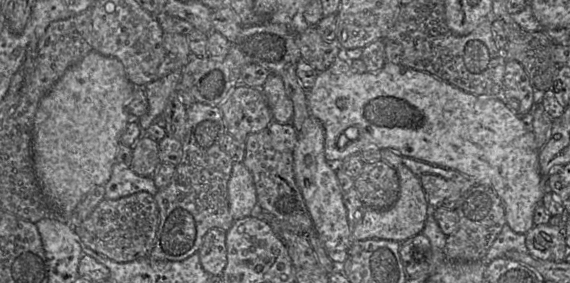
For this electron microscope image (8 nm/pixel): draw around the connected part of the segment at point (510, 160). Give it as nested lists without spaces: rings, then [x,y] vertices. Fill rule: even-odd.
[[[341,49],[334,62],[324,71],[319,72],[314,85],[307,90],[306,99],[310,115],[317,118],[324,127],[325,140],[324,140],[324,153],[326,160],[332,164],[340,164],[347,157],[353,154],[361,154],[363,151],[370,148],[391,149],[399,153],[403,157],[409,157],[416,160],[421,160],[432,165],[440,166],[446,169],[454,169],[465,176],[473,178],[476,185],[489,185],[497,195],[501,198],[504,209],[506,224],[516,233],[526,234],[531,228],[534,227],[533,214],[537,205],[541,204],[542,198],[547,192],[546,176],[543,176],[539,166],[539,152],[537,147],[535,134],[530,126],[528,126],[521,116],[516,114],[502,99],[495,95],[475,95],[467,93],[450,83],[432,75],[425,71],[419,71],[413,68],[405,67],[402,64],[394,64],[386,62],[383,68],[378,72],[355,72],[350,65],[351,61],[345,56],[347,49]],[[349,127],[356,127],[358,129],[358,138],[349,141],[343,148],[337,146],[337,140],[344,134],[344,131]]]

